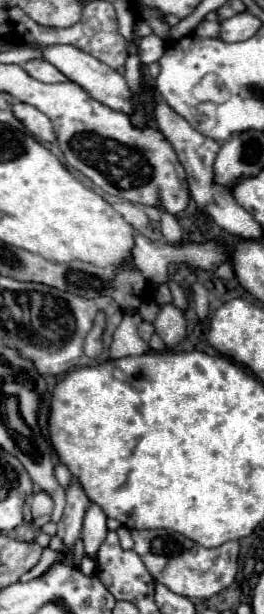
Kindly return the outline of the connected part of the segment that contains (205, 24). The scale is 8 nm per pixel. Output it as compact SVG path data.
M201 21L195 29L195 35L199 37L219 37L219 23L213 21Z

